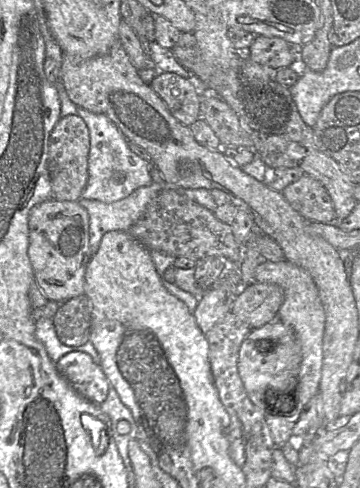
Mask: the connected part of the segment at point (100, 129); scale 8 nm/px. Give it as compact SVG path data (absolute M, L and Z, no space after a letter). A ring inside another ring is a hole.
M77 107L77 112L90 136L88 179L81 198L111 203L126 198L140 187L152 184L149 163L130 150L127 138L106 115L81 107Z

